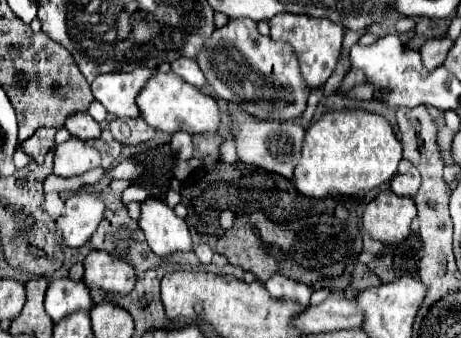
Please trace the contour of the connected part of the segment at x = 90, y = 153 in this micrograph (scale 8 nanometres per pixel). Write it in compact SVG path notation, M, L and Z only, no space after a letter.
M71 137L67 143L55 149L55 175L71 177L71 175L81 175L95 167L101 167L99 151L89 147L81 139Z

